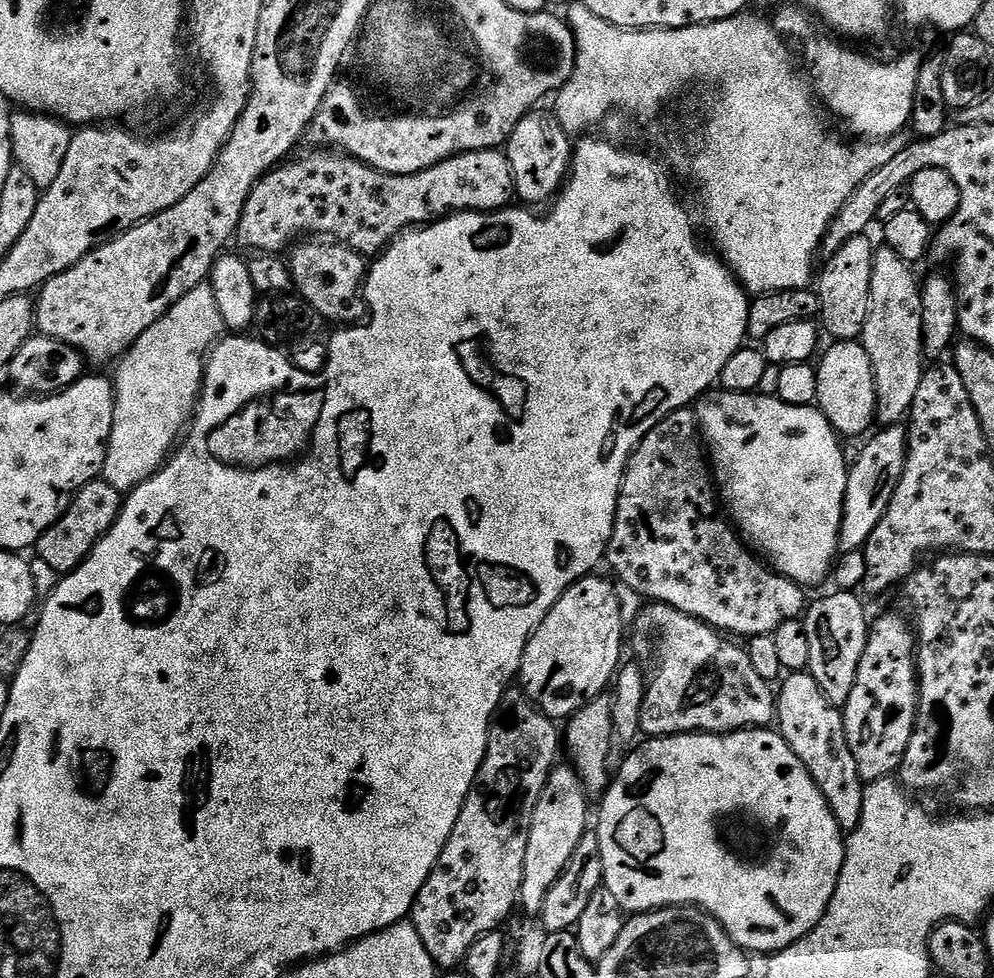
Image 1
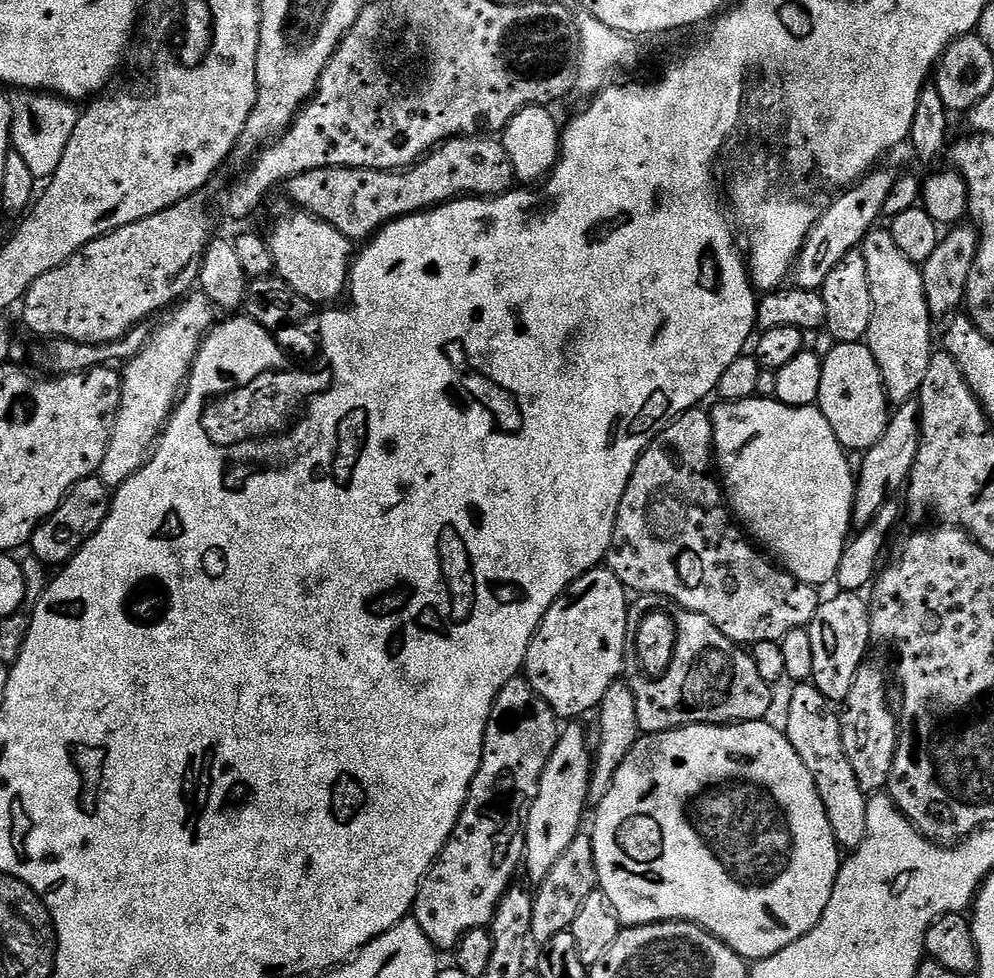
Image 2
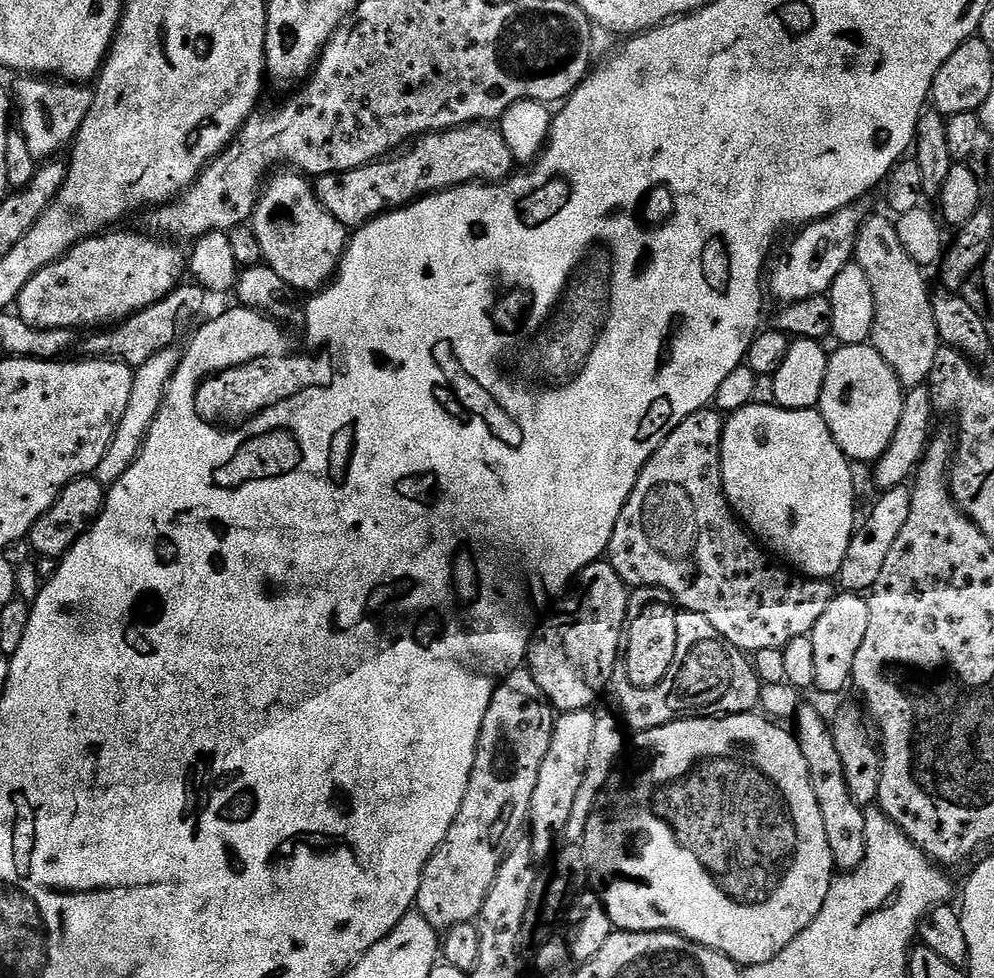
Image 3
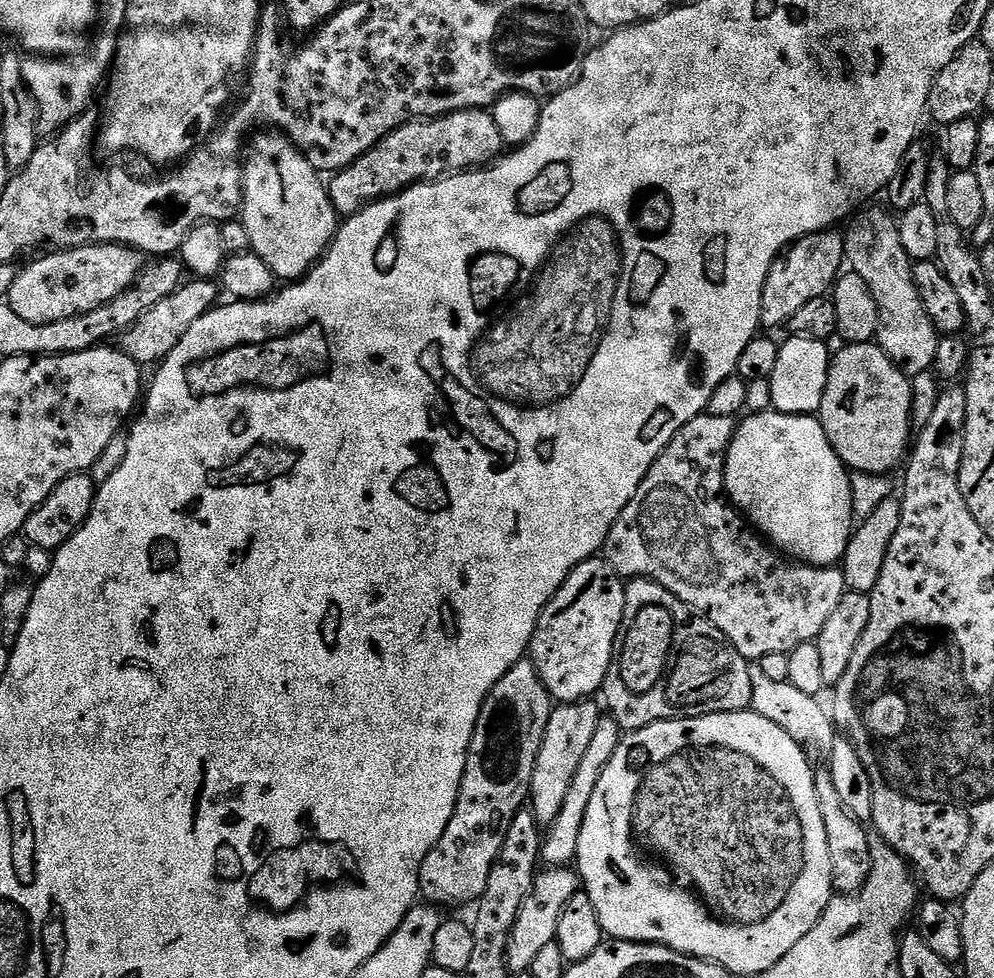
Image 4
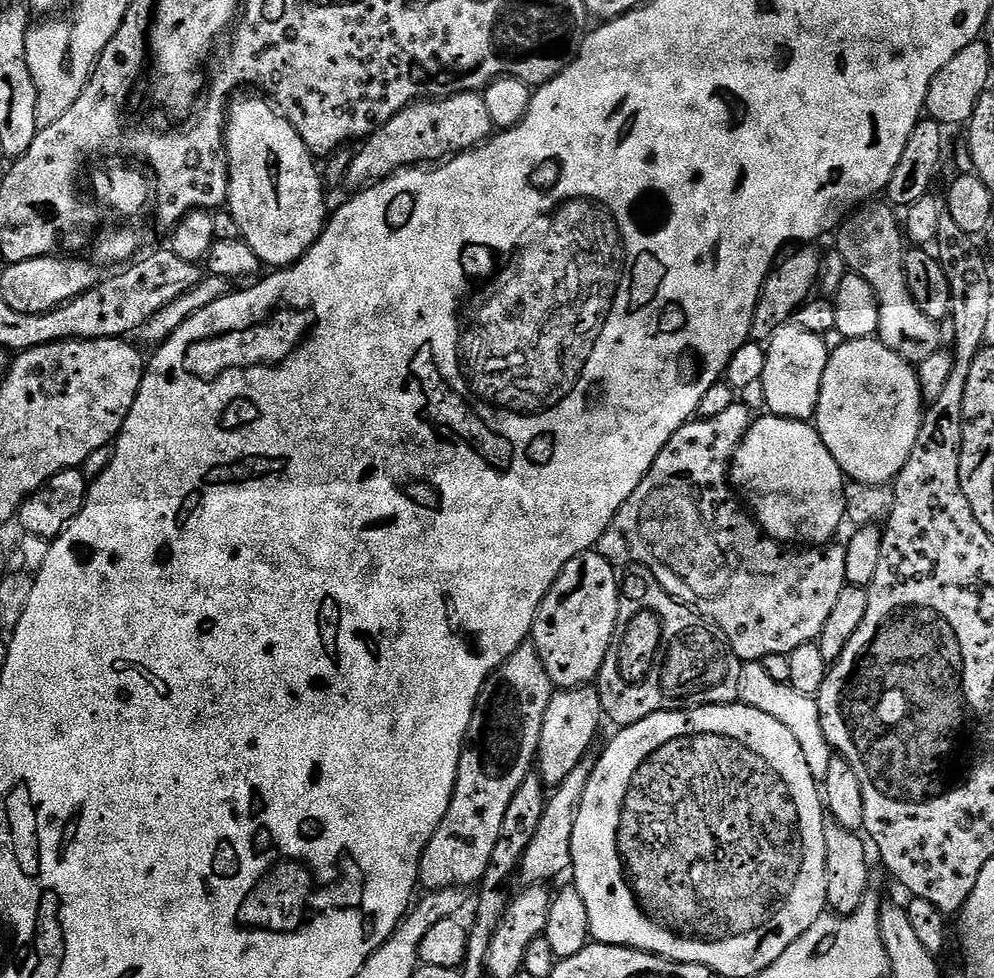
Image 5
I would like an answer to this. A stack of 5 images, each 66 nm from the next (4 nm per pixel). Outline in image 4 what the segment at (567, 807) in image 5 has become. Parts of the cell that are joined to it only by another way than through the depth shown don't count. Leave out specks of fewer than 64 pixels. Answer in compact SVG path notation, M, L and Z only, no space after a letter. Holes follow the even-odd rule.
M601 715L594 738L590 742L582 762L578 762L578 771L574 774L574 782L570 782L570 790L566 800L562 802L562 810L558 810L558 818L547 825L540 845L540 859L549 868L563 868L571 865L576 858L578 838L582 838L582 822L586 822L586 806L590 806L590 797L594 794L594 786L598 786L598 778L602 778L602 770L606 770L606 762L614 758L614 750L618 750L622 739L622 730L614 717Z

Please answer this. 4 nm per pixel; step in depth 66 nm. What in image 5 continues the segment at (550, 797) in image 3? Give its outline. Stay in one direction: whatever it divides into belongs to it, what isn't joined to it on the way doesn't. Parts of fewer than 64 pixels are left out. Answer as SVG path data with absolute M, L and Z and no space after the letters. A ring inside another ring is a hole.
M595 687L565 688L557 691L546 706L546 718L542 718L542 738L538 753L538 775L545 785L560 784L593 751L592 743L600 732L600 693Z

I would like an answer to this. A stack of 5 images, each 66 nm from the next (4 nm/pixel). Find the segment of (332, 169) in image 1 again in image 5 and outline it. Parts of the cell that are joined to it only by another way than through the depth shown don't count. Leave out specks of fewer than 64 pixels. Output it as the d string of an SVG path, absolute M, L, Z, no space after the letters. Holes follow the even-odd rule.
M463 92L435 100L417 100L394 114L386 126L373 132L355 149L343 183L347 186L349 184L352 190L369 188L404 168L432 166L459 156L461 152L479 148L481 144L487 144L493 135L494 125L480 92Z

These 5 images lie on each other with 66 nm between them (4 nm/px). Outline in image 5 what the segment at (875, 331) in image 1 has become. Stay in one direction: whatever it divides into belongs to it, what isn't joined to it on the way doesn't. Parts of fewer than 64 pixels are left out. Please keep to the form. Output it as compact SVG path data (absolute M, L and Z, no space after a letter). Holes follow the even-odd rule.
M880 202L863 205L839 225L835 233L837 236L834 248L847 264L848 272L857 272L862 278L866 278L866 282L870 282L870 286L874 286L874 294L880 307L879 340L890 346L890 350L897 352L904 360L918 366L923 360L930 358L930 354L941 351L941 325L926 318L926 314L918 310L918 302L914 302L906 286L906 236L902 231L902 220L897 209L887 202L876 203Z

